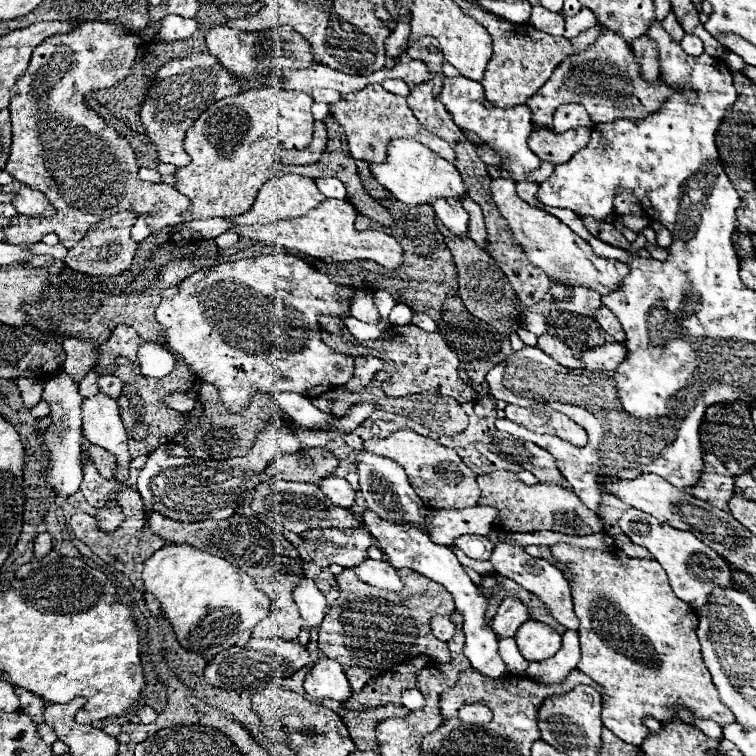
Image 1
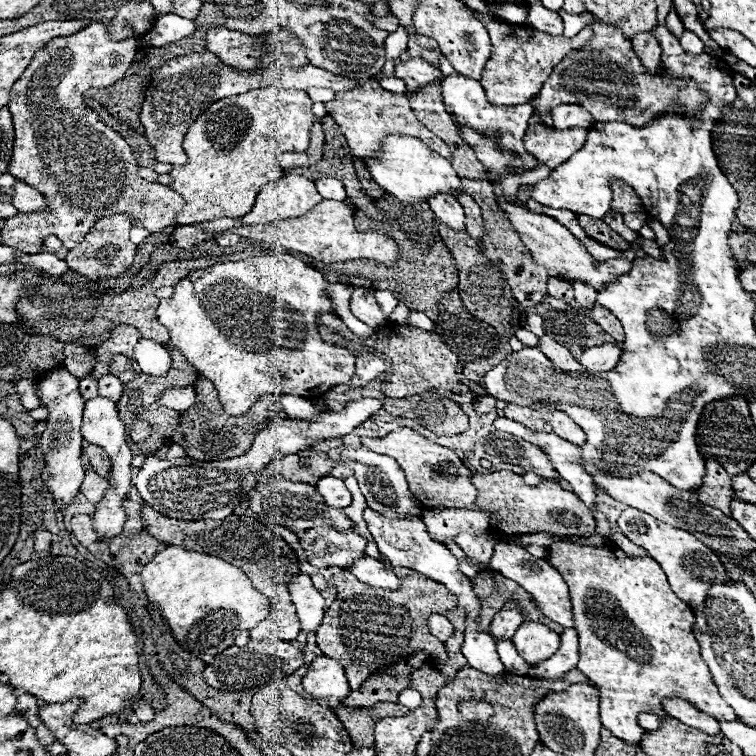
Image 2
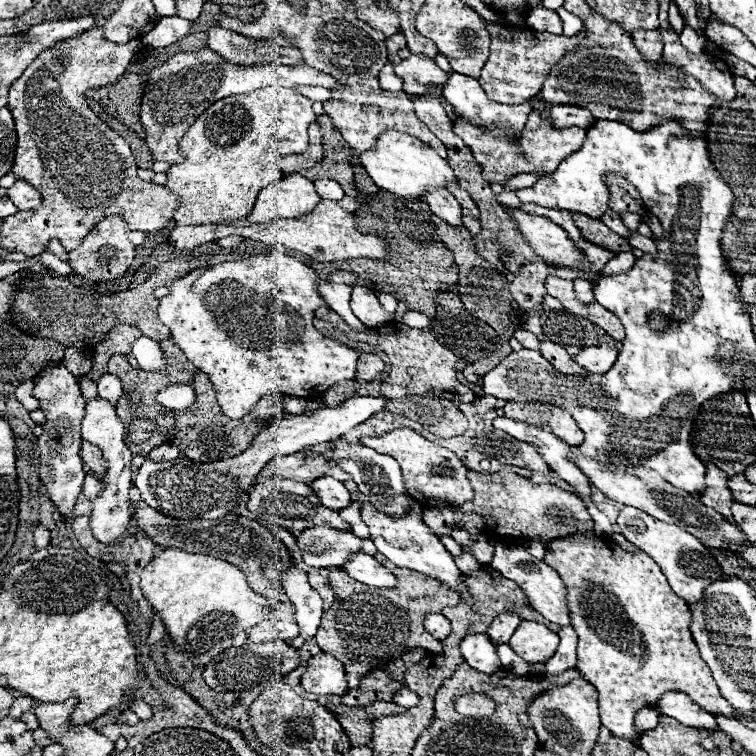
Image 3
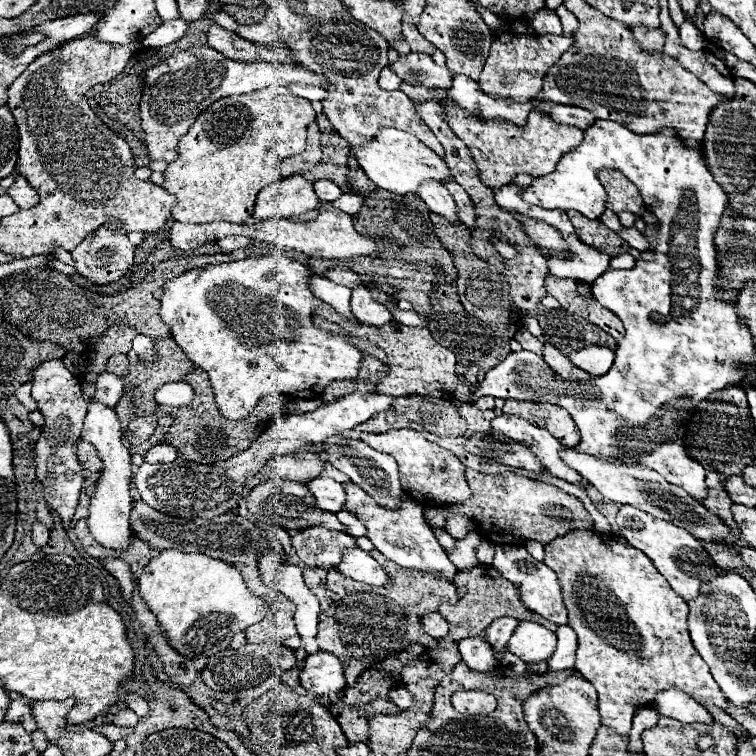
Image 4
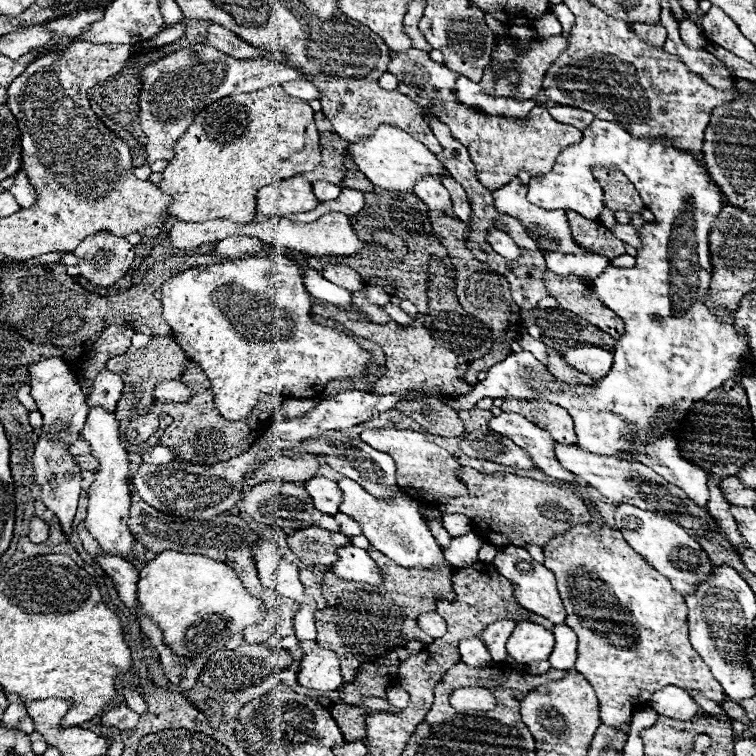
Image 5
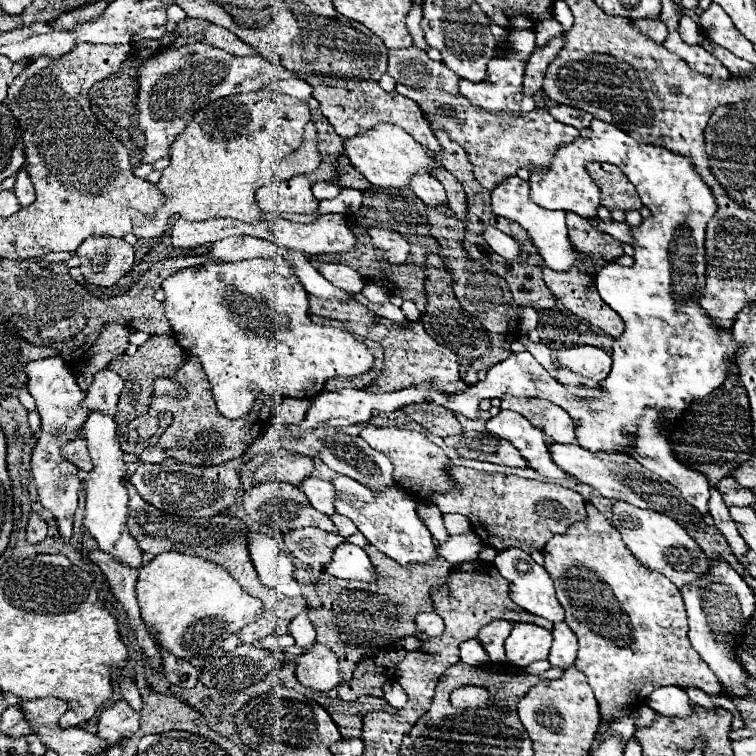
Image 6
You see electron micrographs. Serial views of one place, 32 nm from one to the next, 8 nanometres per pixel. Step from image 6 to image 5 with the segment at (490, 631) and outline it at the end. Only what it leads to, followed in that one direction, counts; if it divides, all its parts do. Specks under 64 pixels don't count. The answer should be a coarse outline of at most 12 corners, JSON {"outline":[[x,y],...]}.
{"outline":[[496,620],[480,632],[494,662],[506,660],[514,620]]}

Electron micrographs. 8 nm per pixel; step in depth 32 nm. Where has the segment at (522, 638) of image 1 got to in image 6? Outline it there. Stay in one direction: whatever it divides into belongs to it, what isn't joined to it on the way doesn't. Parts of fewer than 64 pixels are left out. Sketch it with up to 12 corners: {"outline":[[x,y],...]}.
{"outline":[[514,624],[504,640],[506,660],[528,666],[546,660],[552,632]]}

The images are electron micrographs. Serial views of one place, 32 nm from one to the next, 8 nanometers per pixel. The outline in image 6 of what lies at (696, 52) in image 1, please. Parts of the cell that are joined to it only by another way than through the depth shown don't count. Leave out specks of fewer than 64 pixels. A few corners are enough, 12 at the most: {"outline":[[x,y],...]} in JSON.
{"outline":[[688,16],[680,18],[678,32],[690,46],[704,38],[698,24]]}

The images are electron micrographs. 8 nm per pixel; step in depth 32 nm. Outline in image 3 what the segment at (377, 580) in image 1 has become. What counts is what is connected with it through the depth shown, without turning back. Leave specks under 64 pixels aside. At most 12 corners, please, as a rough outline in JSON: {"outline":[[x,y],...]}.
{"outline":[[352,554],[340,570],[368,586],[396,586],[370,554]]}

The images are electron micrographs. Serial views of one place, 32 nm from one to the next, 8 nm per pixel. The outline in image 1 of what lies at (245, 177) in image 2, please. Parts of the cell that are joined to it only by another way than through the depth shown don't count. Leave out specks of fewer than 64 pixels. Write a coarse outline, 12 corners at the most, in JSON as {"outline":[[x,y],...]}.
{"outline":[[278,86],[186,132],[186,220],[234,218],[312,142],[312,98]]}

